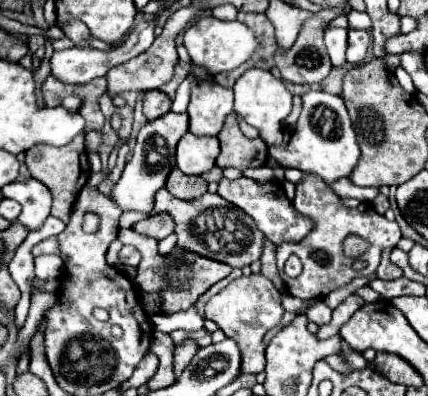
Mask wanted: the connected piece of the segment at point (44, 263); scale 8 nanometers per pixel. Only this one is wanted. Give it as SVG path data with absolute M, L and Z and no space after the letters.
M46 254L46 256L38 256L36 258L36 276L40 280L50 280L50 278L56 278L60 276L60 270L62 270L62 260L60 256L54 256L54 254Z

